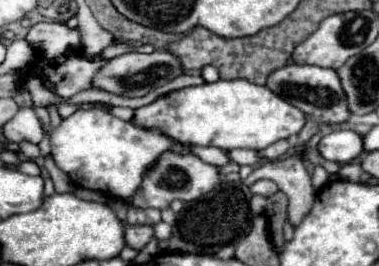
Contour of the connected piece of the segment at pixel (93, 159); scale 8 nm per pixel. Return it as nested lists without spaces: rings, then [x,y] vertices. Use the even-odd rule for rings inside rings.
[[[78,109],[70,117],[62,119],[60,125],[52,129],[50,143],[56,165],[68,173],[74,185],[102,191],[118,199],[128,199],[134,195],[142,183],[142,169],[146,169],[146,165],[150,165],[162,149],[178,149],[178,153],[188,153],[184,145],[174,143],[156,129],[136,127],[104,109]]]

